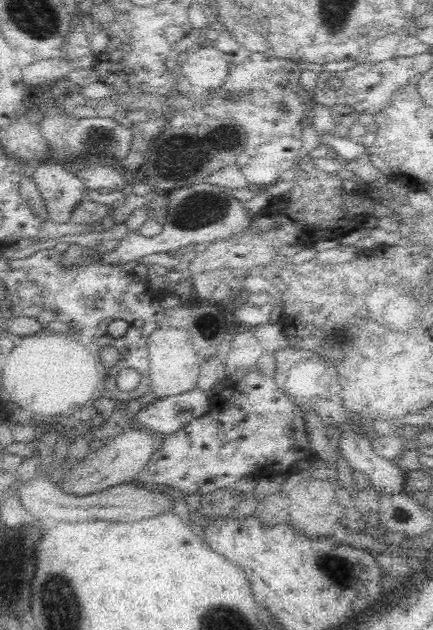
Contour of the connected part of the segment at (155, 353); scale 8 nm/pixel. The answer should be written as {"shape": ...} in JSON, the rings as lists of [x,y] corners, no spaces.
{"shape":[[[163,325],[150,336],[149,390],[159,399],[179,395],[197,386],[199,380],[199,360],[196,351],[189,341],[186,331]]]}

